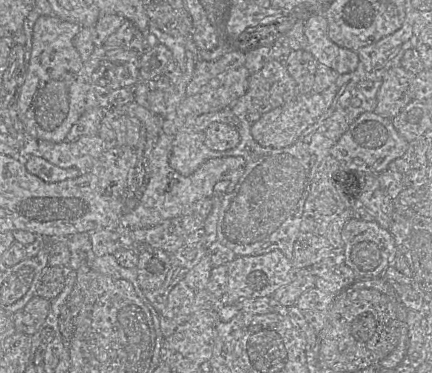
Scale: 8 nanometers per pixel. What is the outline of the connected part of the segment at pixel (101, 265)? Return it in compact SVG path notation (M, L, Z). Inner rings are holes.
M103 255L100 257L95 257L92 265L92 270L101 273L103 275L115 278L115 279L123 279L130 282L134 288L134 291L138 298L142 301L142 303L147 307L149 313L151 315L151 319L155 322L157 333L162 334L160 330L160 320L159 314L152 307L152 305L145 298L139 284L137 278L136 269L127 269L119 265L117 262L116 255Z

